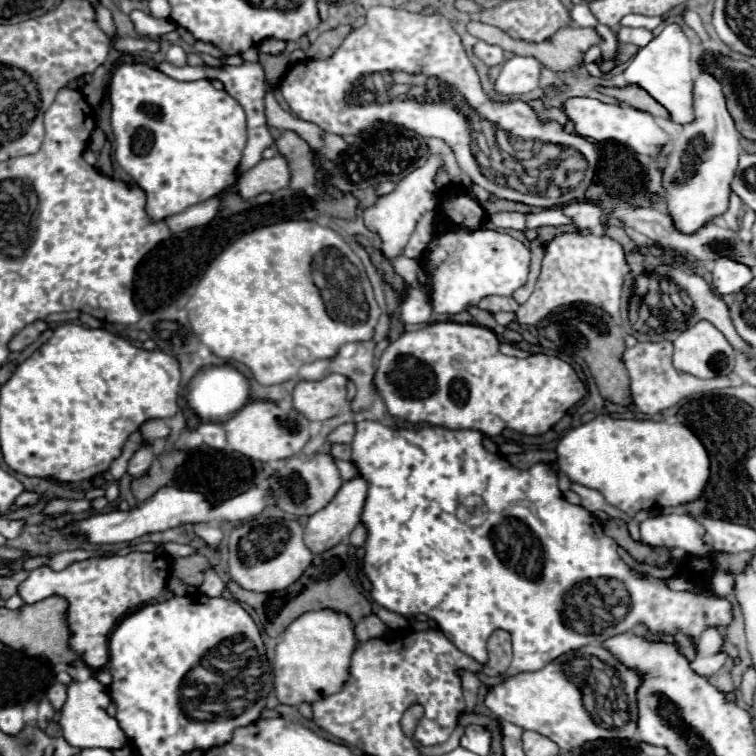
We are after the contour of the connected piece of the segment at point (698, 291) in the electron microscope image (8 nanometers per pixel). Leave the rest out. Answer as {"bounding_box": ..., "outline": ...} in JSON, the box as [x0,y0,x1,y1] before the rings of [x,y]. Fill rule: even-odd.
{"bounding_box":[660,265,752,353],"outline":[[[662,265],[660,271],[664,271],[672,283],[688,283],[688,295],[694,303],[694,313],[686,319],[688,325],[698,323],[702,319],[710,321],[718,331],[724,333],[724,337],[730,341],[730,345],[742,353],[748,353],[752,347],[736,333],[732,319],[730,319],[730,311],[726,309],[726,303],[720,295],[716,295],[712,291],[712,287],[696,273],[686,271],[686,269],[672,269],[668,265]]]}

